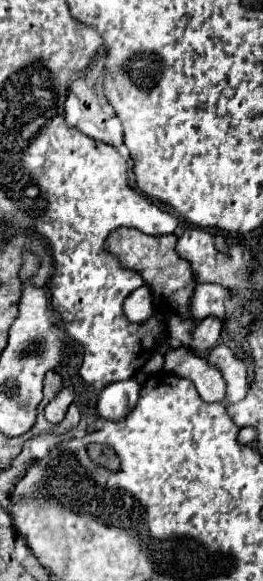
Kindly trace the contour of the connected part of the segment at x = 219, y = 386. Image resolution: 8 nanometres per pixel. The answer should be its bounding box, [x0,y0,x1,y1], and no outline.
[164,348,226,402]

